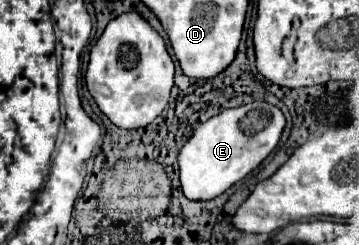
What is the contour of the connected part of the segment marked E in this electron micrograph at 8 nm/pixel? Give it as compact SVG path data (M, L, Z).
M250 102L206 120L182 146L178 156L184 196L194 202L208 202L226 192L232 184L258 168L276 148L284 124L284 114L266 102Z

